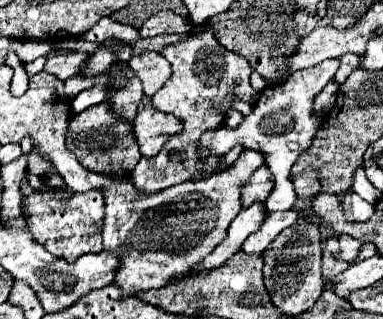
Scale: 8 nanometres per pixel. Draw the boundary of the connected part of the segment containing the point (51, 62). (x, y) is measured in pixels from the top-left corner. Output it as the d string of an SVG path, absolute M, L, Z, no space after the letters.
M54 53L46 59L46 73L56 75L60 81L66 81L68 77L78 75L82 63L86 61L86 53Z

